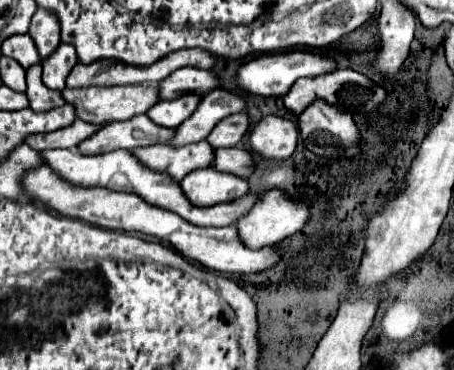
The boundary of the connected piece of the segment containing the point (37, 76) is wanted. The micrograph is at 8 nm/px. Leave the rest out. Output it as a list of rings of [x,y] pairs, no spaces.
[[[41,63],[31,65],[27,69],[27,91],[25,93],[27,93],[31,109],[35,113],[45,113],[49,109],[65,105],[65,101],[63,101],[63,97],[61,97],[59,91],[47,89],[43,85],[43,81],[41,81]]]

